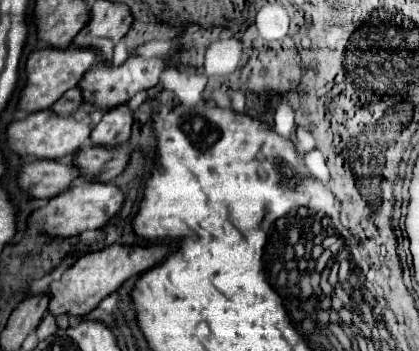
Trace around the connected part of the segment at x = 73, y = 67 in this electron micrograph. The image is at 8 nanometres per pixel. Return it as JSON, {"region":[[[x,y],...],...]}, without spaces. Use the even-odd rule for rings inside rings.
{"region":[[[70,45],[68,49],[56,49],[56,47],[46,47],[34,51],[28,61],[26,61],[26,87],[22,91],[20,99],[20,111],[42,111],[50,109],[68,89],[78,87],[82,75],[98,61],[98,51],[90,47],[76,47]]]}

